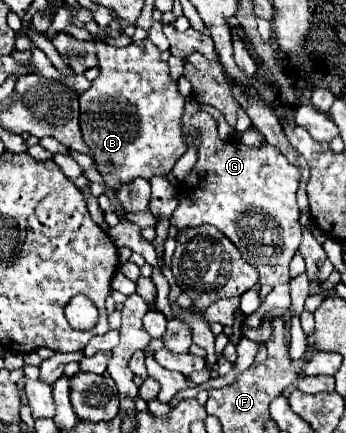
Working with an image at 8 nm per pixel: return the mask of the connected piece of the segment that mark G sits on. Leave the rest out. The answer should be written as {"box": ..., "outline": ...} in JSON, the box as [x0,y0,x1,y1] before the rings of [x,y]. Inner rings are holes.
{"box":[170,111,302,287],"outline":[[[206,111],[196,113],[194,117],[184,115],[182,121],[184,121],[182,127],[184,127],[186,143],[190,143],[194,131],[200,129],[202,145],[198,149],[196,167],[186,175],[186,181],[180,185],[180,205],[176,207],[170,223],[178,229],[196,227],[204,223],[218,227],[242,251],[248,263],[252,263],[258,269],[260,285],[274,287],[278,283],[288,283],[290,281],[288,265],[302,241],[302,227],[298,223],[300,209],[296,203],[296,191],[300,183],[298,167],[290,165],[288,159],[276,147],[270,147],[268,143],[264,143],[262,147],[246,147],[244,143],[238,143],[238,141],[220,141],[216,123],[212,115],[208,115]]]}

